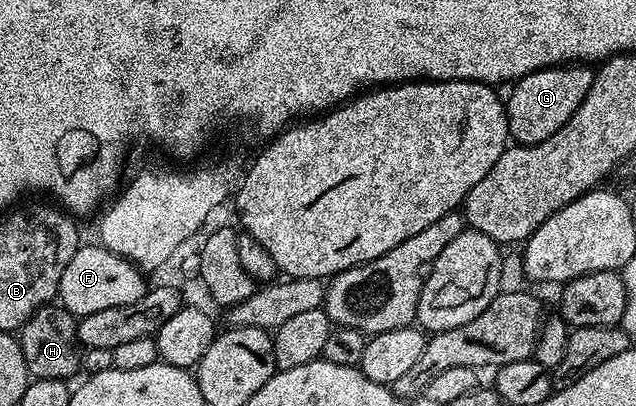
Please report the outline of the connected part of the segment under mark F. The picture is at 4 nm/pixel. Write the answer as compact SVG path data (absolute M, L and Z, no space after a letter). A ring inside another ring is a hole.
M83 243L61 274L57 301L77 319L93 315L96 311L105 311L108 307L129 307L129 303L137 303L137 299L147 293L149 282L143 277L146 277L144 270L129 259L109 251L101 244Z

